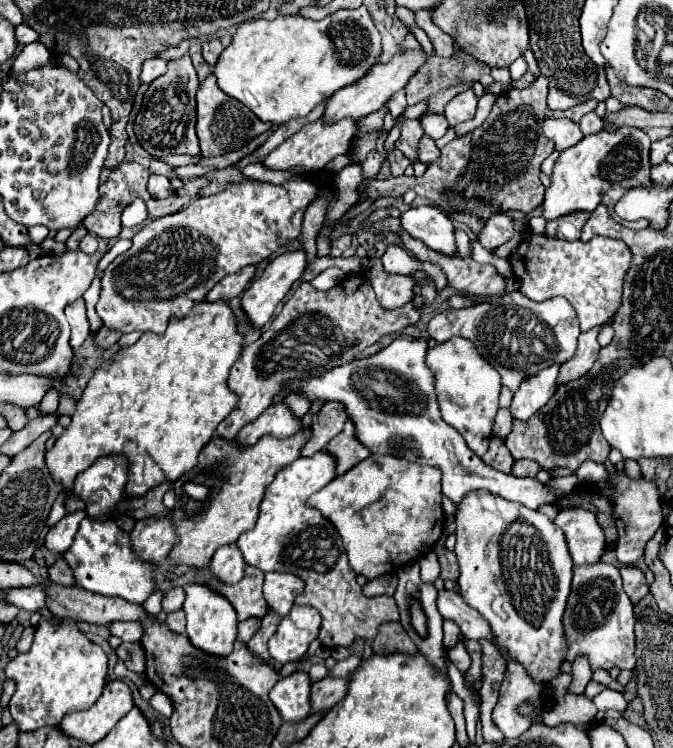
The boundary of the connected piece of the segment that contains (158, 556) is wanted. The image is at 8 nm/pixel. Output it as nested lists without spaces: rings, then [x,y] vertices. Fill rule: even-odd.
[[[172,512],[160,518],[144,518],[138,520],[132,530],[132,548],[134,552],[144,558],[158,562],[170,554],[170,548],[174,548],[180,538],[176,536]]]

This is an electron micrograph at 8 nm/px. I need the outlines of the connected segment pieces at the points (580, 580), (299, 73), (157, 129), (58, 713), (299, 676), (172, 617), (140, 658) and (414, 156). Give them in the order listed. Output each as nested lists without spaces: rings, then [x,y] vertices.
[[[590,564],[576,566],[572,592],[568,598],[568,606],[564,612],[564,630],[568,638],[568,654],[566,660],[574,660],[578,654],[586,654],[590,658],[592,670],[612,666],[632,670],[636,666],[634,658],[634,606],[626,592],[622,590],[620,570],[612,564]]]
[[[366,6],[354,10],[338,10],[324,20],[310,20],[304,16],[278,16],[276,20],[248,20],[244,22],[232,44],[220,54],[214,74],[218,78],[218,86],[232,98],[246,104],[260,120],[272,122],[276,126],[290,122],[294,118],[308,116],[318,104],[328,100],[336,90],[354,84],[360,76],[368,74],[372,64],[378,64],[382,54],[382,36],[374,26],[372,16]]]
[[[186,54],[180,60],[172,60],[170,68],[164,76],[156,78],[142,102],[142,108],[134,122],[136,138],[140,140],[142,148],[152,156],[164,158],[170,154],[200,154],[200,144],[196,140],[194,124],[196,124],[196,90],[198,90],[198,76]]]
[[[42,620],[36,626],[34,644],[26,654],[18,654],[8,666],[6,676],[16,680],[16,692],[10,700],[10,712],[20,732],[32,732],[44,726],[58,726],[64,714],[90,708],[104,690],[108,676],[108,656],[100,644],[88,640],[74,622],[52,624]]]
[[[298,670],[280,678],[270,690],[270,700],[278,708],[284,722],[302,722],[312,714],[310,704],[310,678]]]
[[[176,610],[176,612],[170,612],[168,618],[166,618],[166,626],[172,630],[172,632],[178,632],[178,634],[184,634],[184,610]]]
[[[122,642],[116,650],[118,658],[126,664],[126,668],[130,672],[144,672],[146,668],[146,656],[144,656],[144,648],[140,642]]]
[[[406,120],[402,124],[402,136],[396,142],[396,148],[412,162],[418,162],[418,144],[424,136],[424,130],[420,128],[418,120]]]

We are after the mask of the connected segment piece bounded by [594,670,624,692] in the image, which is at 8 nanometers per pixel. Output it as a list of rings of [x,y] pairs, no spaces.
[[[596,670],[596,672],[594,672],[594,680],[596,680],[596,682],[602,682],[602,684],[606,684],[608,688],[614,688],[614,690],[618,690],[618,692],[624,690],[606,670]]]

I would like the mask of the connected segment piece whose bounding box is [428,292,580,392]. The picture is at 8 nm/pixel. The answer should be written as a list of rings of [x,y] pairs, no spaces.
[[[506,292],[504,296],[488,298],[472,308],[450,308],[448,312],[436,314],[428,324],[428,332],[436,342],[450,340],[452,336],[470,338],[480,348],[480,354],[500,372],[502,384],[516,392],[524,376],[536,374],[552,364],[564,364],[576,354],[580,326],[568,300],[550,298],[534,302],[522,292]]]

